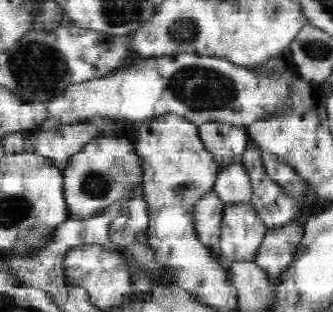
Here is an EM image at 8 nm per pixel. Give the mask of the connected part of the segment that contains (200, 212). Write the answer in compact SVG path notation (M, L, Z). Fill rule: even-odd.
M210 190L196 201L193 217L195 233L204 246L218 253L224 209L227 203L223 202L216 192Z

